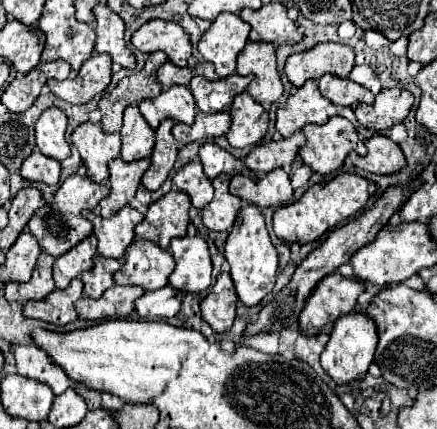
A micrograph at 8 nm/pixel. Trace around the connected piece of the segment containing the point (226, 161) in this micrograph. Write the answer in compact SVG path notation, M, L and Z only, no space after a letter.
M204 144L200 148L200 160L204 164L204 174L210 180L216 178L222 172L224 174L230 174L230 176L236 176L236 174L246 172L244 170L244 164L238 158L234 158L232 154L228 154L226 150L222 150L216 144Z

